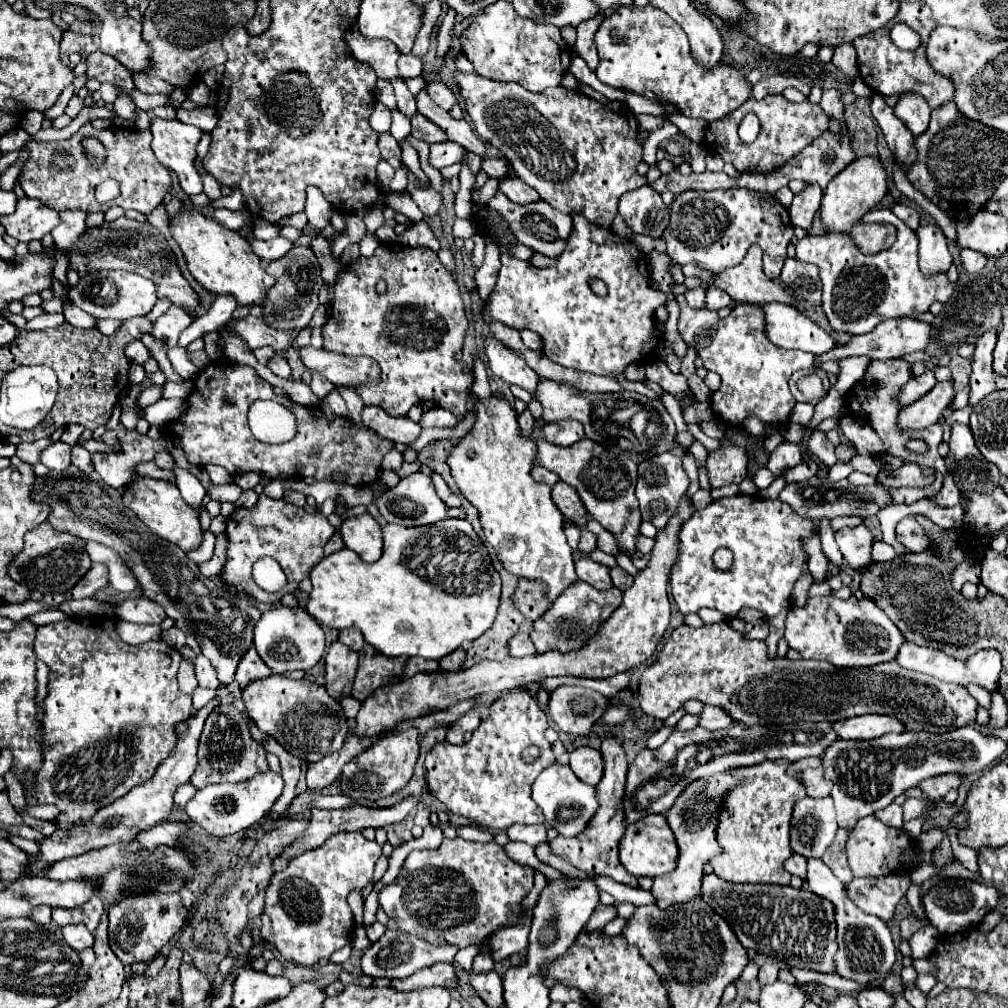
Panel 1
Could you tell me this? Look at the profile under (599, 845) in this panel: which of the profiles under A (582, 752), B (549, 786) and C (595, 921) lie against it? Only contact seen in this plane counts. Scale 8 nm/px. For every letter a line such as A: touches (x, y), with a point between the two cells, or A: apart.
A: touches (603, 767)
B: touches (588, 822)
C: apart

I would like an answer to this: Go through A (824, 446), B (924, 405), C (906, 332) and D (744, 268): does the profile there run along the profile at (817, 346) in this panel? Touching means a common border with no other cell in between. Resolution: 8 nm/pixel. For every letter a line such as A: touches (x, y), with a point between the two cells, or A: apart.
A: apart
B: apart
C: touches (825, 351)
D: touches (780, 303)

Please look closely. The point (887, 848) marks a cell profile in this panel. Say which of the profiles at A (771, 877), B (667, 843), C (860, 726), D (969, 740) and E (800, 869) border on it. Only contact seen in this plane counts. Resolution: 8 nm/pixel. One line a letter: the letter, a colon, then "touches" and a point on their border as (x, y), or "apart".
A: apart
B: apart
C: apart
D: touches (859, 819)
E: apart

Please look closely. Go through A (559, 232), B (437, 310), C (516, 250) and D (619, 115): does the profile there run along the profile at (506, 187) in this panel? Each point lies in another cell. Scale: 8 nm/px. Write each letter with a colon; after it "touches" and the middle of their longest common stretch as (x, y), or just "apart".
A: touches (515, 202)
B: apart
C: apart
D: touches (528, 185)

